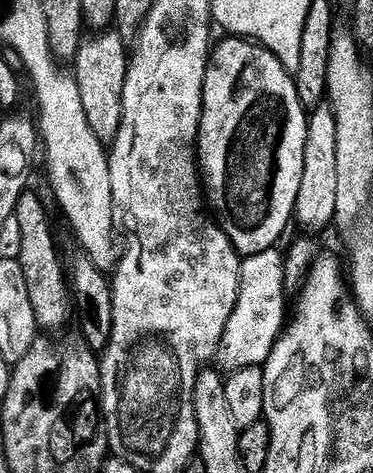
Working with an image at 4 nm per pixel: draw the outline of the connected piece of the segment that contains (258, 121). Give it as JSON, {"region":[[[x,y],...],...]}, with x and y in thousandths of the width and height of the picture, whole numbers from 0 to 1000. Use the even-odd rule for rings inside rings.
{"region":[[[611,78],[603,85],[603,91],[576,93],[547,165],[531,351],[542,364],[555,427],[584,457],[601,488],[630,512],[633,529],[665,539],[689,539],[697,531],[732,529],[743,520],[751,495],[769,484],[772,469],[786,469],[794,406],[804,402],[815,372],[828,237],[804,220],[791,165],[751,135],[732,108],[651,78]],[[611,387],[622,387],[627,408],[611,408]],[[705,395],[718,404],[772,404],[761,412],[761,429],[729,412],[697,421],[697,402]],[[662,429],[689,438],[689,446],[654,438]]]}

